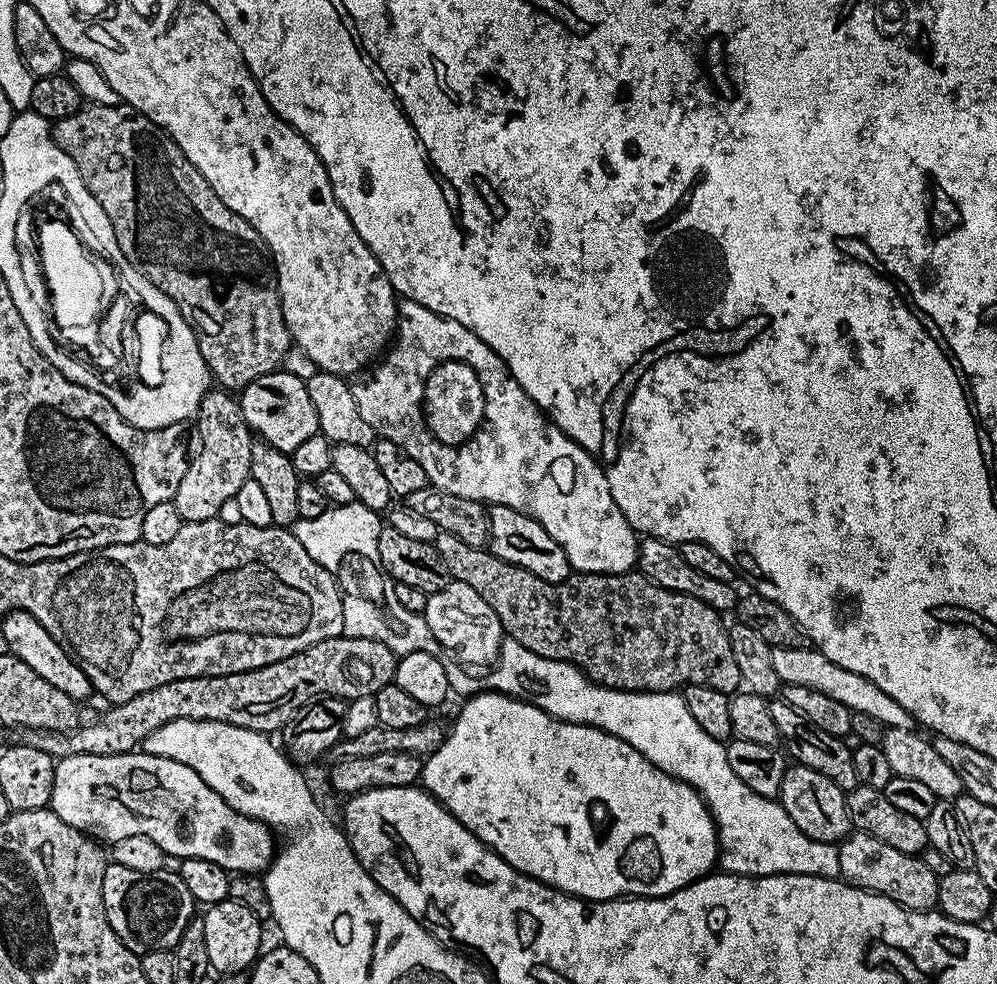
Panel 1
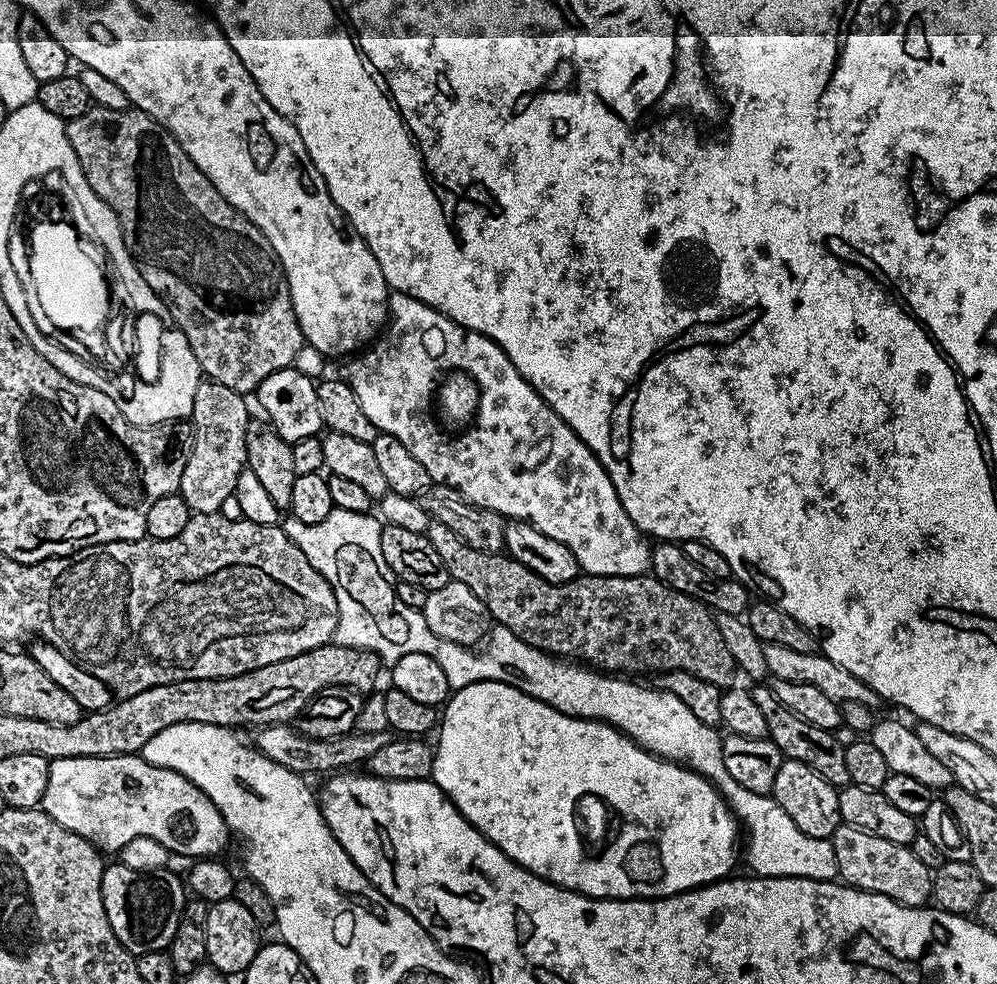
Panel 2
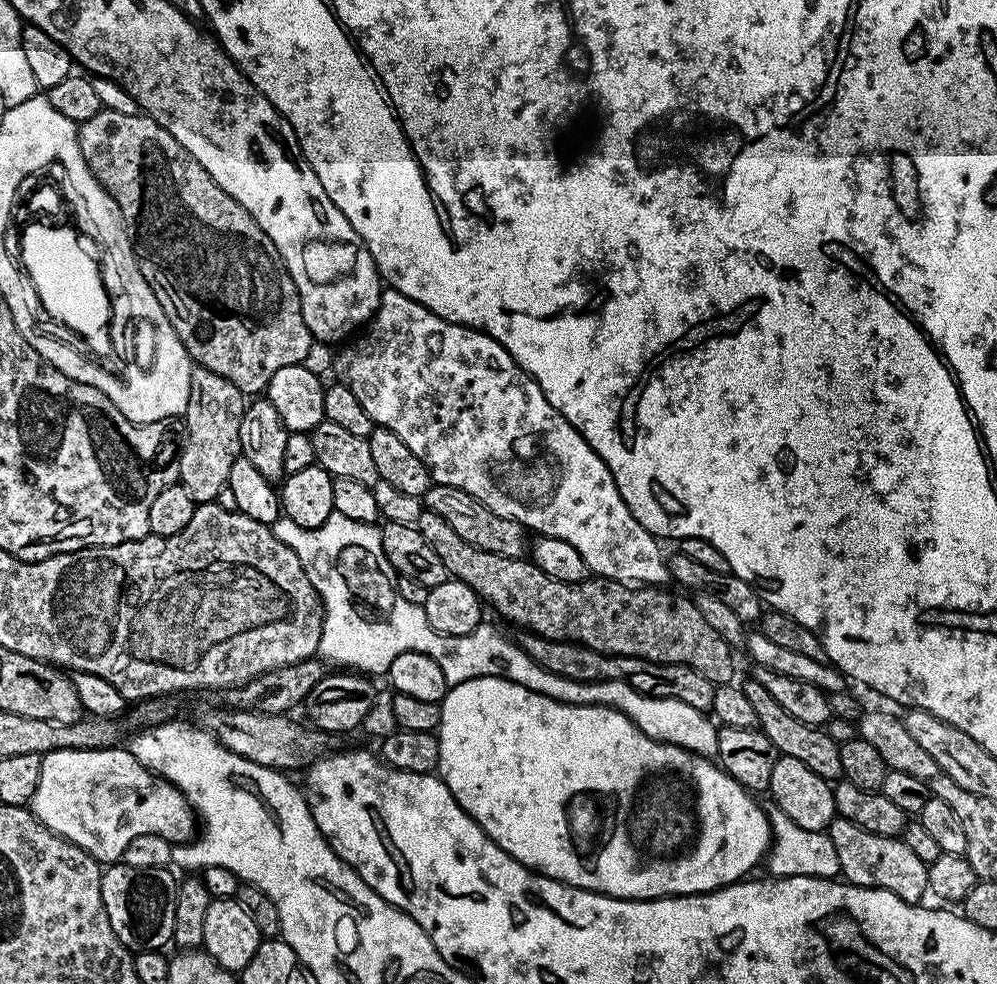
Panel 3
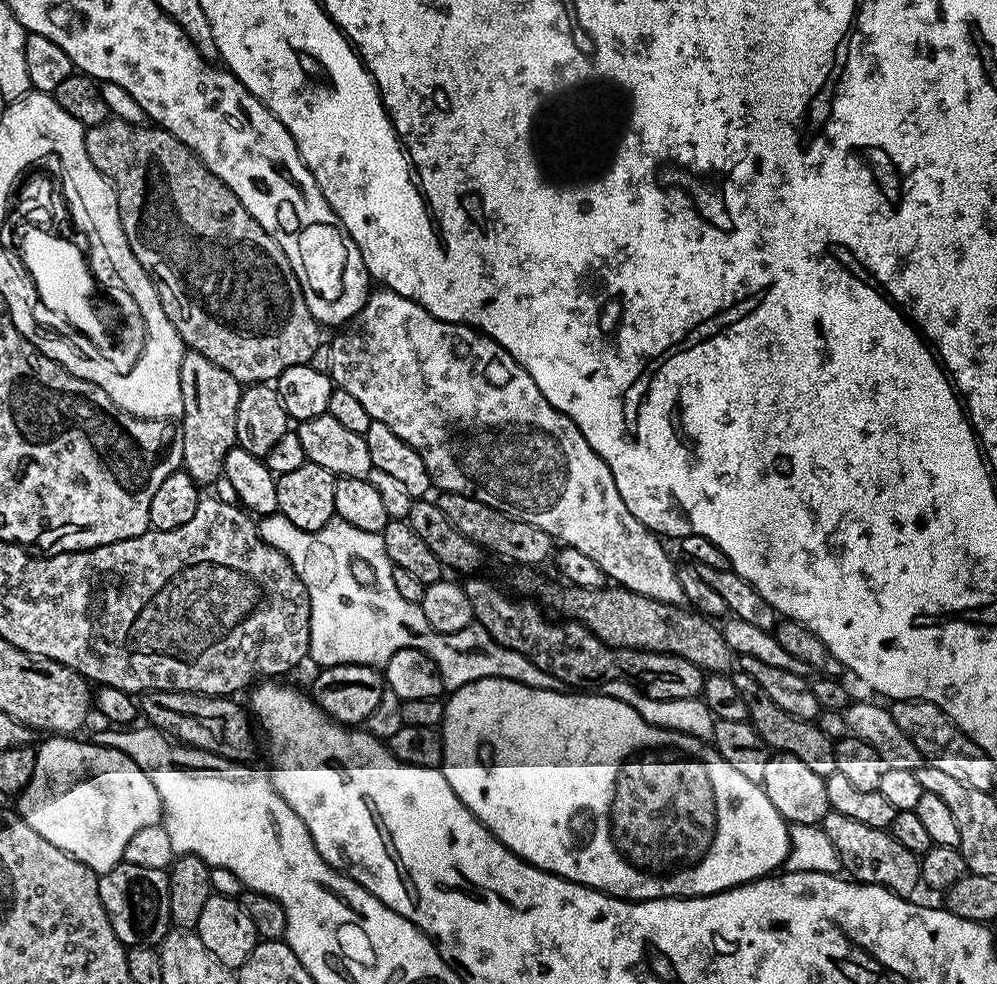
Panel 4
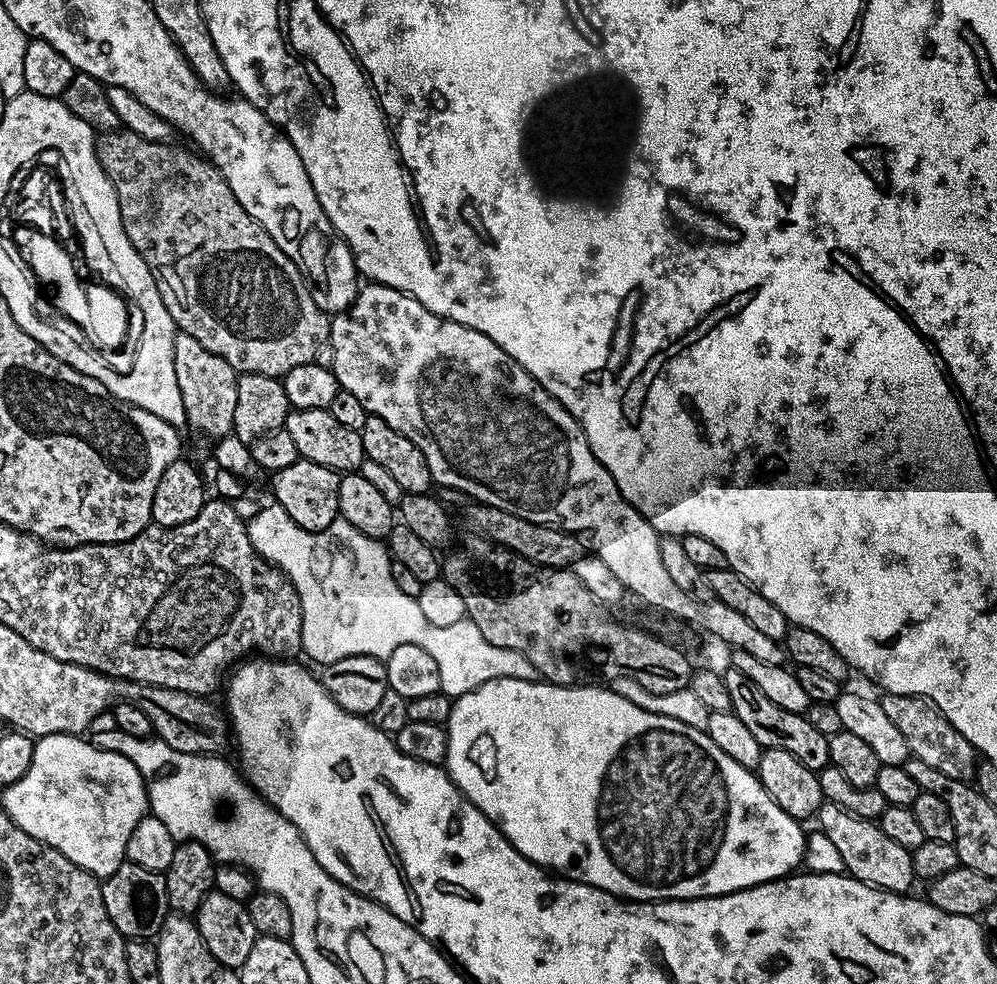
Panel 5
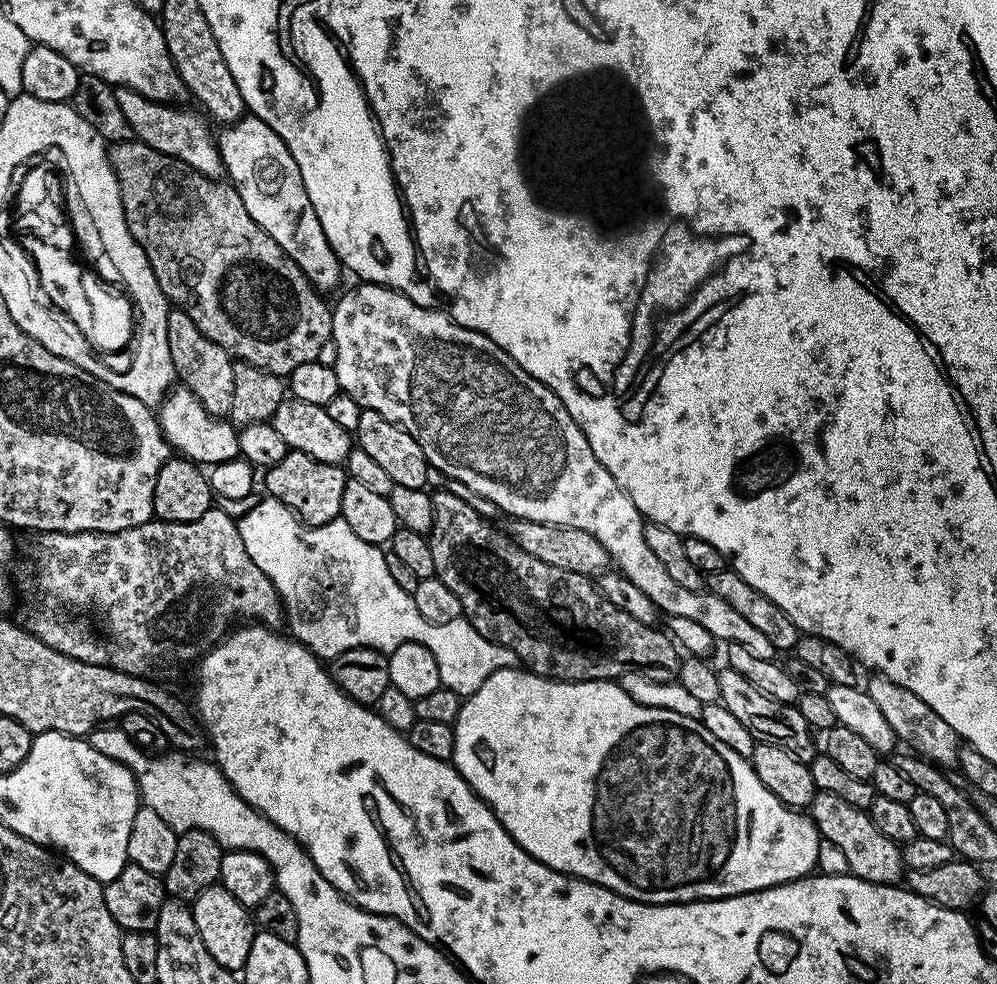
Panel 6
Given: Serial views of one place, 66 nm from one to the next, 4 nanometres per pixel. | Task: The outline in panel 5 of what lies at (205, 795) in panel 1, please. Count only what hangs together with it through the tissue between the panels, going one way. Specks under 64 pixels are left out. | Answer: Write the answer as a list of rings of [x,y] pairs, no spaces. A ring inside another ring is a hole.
[[[50,734],[49,736],[39,737],[34,746],[34,762],[30,762],[30,770],[26,770],[26,774],[22,774],[22,778],[18,782],[7,785],[3,792],[2,810],[15,824],[22,830],[26,830],[26,834],[30,834],[41,840],[42,843],[50,845],[51,848],[58,850],[66,858],[70,858],[70,862],[74,862],[82,870],[86,870],[97,878],[109,876],[114,874],[114,870],[118,870],[118,866],[125,859],[126,842],[130,842],[130,834],[134,830],[134,826],[138,826],[138,822],[149,811],[148,791],[144,789],[144,779],[142,774],[138,774],[134,762],[130,762],[130,758],[126,758],[117,752],[111,752],[105,748],[96,748],[87,739],[81,738],[79,735]]]

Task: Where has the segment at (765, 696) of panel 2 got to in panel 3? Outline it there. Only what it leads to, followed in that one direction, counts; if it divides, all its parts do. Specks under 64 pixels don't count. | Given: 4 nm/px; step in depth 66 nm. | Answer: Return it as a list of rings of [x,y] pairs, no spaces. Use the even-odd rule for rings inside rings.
[[[748,678],[748,681],[743,681],[742,687],[750,706],[754,709],[760,731],[766,734],[766,738],[770,738],[770,742],[774,742],[779,755],[798,758],[798,762],[810,766],[814,774],[829,782],[839,781],[843,777],[841,744],[834,742],[834,738],[830,738],[830,734],[824,728],[806,726],[806,722],[798,722],[798,718],[786,714],[786,710],[778,706],[778,701],[767,692],[762,682]]]

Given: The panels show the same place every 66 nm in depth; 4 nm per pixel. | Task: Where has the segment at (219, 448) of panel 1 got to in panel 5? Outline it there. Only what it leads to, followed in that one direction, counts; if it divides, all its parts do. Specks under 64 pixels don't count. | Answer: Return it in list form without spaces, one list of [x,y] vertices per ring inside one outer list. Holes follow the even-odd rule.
[[[177,331],[174,338],[174,378],[178,378],[178,390],[182,394],[184,415],[187,423],[197,424],[202,431],[213,438],[221,438],[232,432],[234,406],[238,403],[238,373],[218,354],[210,354],[198,338]]]

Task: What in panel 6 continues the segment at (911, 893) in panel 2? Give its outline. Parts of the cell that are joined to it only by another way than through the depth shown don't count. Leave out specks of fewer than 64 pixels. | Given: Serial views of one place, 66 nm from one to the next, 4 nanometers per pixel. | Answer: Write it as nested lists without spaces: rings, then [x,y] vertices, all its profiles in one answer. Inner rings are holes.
[[[817,792],[810,805],[810,815],[816,829],[820,831],[821,841],[825,845],[842,850],[851,875],[875,884],[901,883],[906,872],[901,845],[879,832],[874,827],[874,822],[870,822],[865,809],[850,806],[850,802],[842,802],[842,798],[835,794]]]

